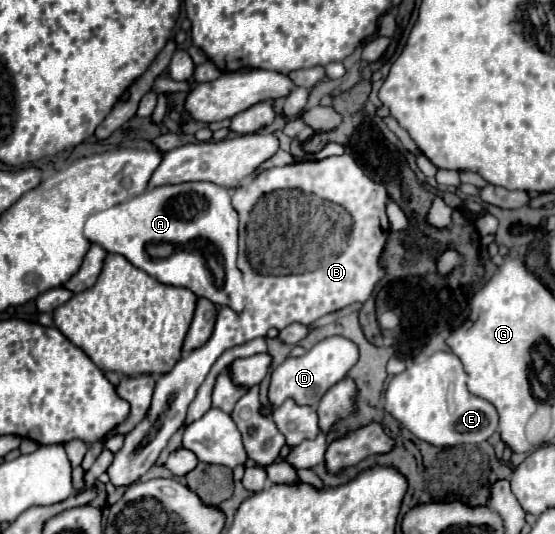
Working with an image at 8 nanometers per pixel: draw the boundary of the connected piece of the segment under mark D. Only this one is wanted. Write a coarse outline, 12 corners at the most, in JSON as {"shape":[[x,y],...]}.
{"shape":[[328,337],[274,369],[268,401],[314,405],[358,361]]}

